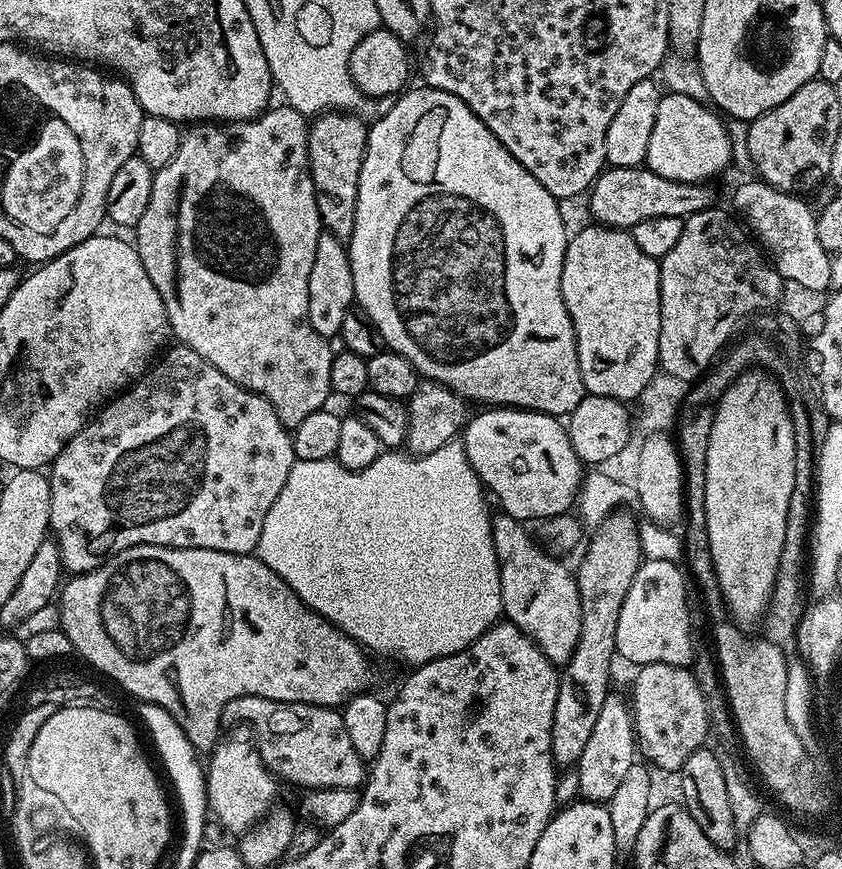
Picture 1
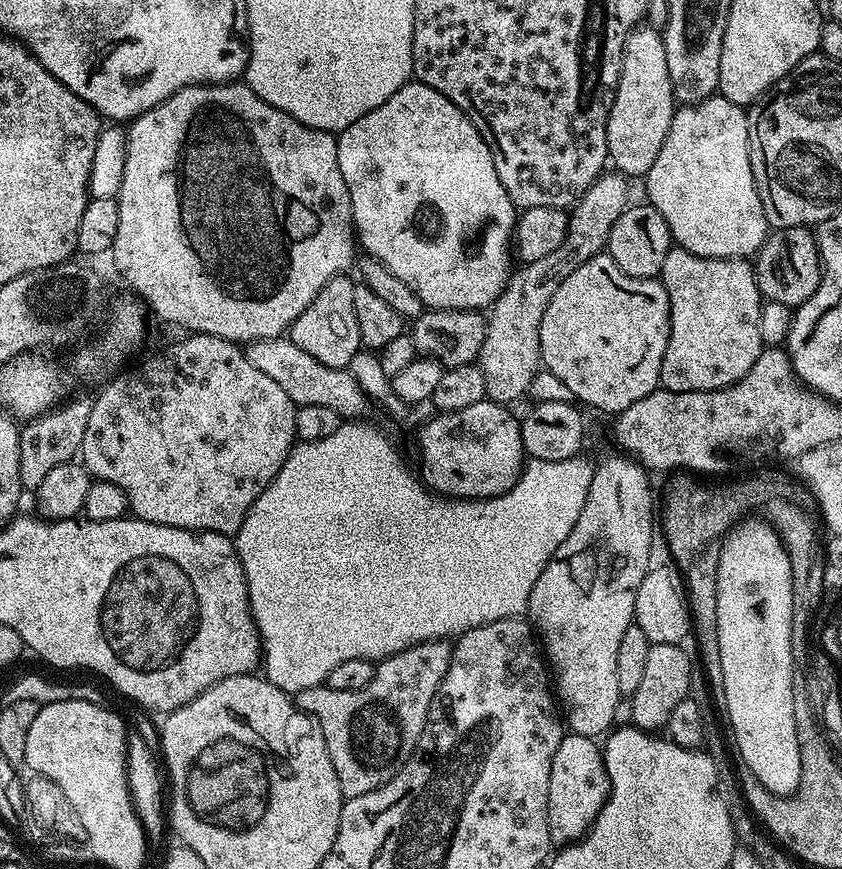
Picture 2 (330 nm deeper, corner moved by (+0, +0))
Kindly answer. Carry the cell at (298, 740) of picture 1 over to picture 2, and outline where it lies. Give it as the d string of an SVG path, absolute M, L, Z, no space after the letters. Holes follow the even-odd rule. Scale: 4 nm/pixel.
M447 639L425 640L423 644L414 644L379 661L374 678L370 678L362 690L334 690L321 686L295 693L296 707L313 716L324 731L326 750L330 754L330 762L334 762L334 774L338 774L340 793L344 797L361 796L378 790L378 786L390 782L390 778L394 778L397 770L411 758L420 743L424 727L428 725L432 699L442 678L446 678L446 670L451 661L452 644Z

